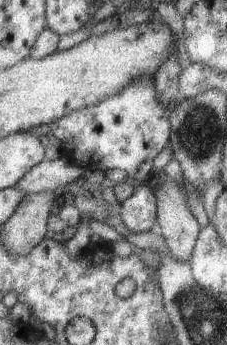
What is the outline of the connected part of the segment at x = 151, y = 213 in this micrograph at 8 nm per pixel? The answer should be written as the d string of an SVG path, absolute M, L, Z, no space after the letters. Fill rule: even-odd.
M142 184L135 185L132 195L120 204L120 221L132 233L156 229L156 200L152 189Z

